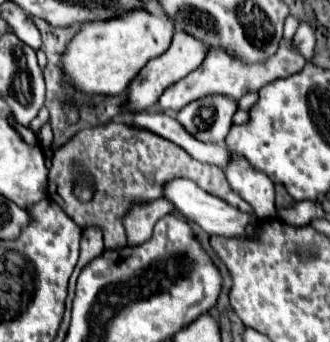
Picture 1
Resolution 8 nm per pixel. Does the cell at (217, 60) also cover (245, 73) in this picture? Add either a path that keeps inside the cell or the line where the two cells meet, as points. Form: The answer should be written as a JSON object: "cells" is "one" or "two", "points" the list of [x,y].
{"cells":"one","points":[[221,64]]}

